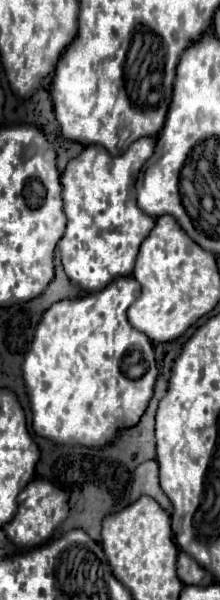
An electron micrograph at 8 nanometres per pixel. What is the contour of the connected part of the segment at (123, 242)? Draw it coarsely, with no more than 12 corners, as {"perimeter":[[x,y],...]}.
{"perimeter":[[156,138],[86,146],[62,174],[62,266],[86,292],[130,276],[154,218]]}

